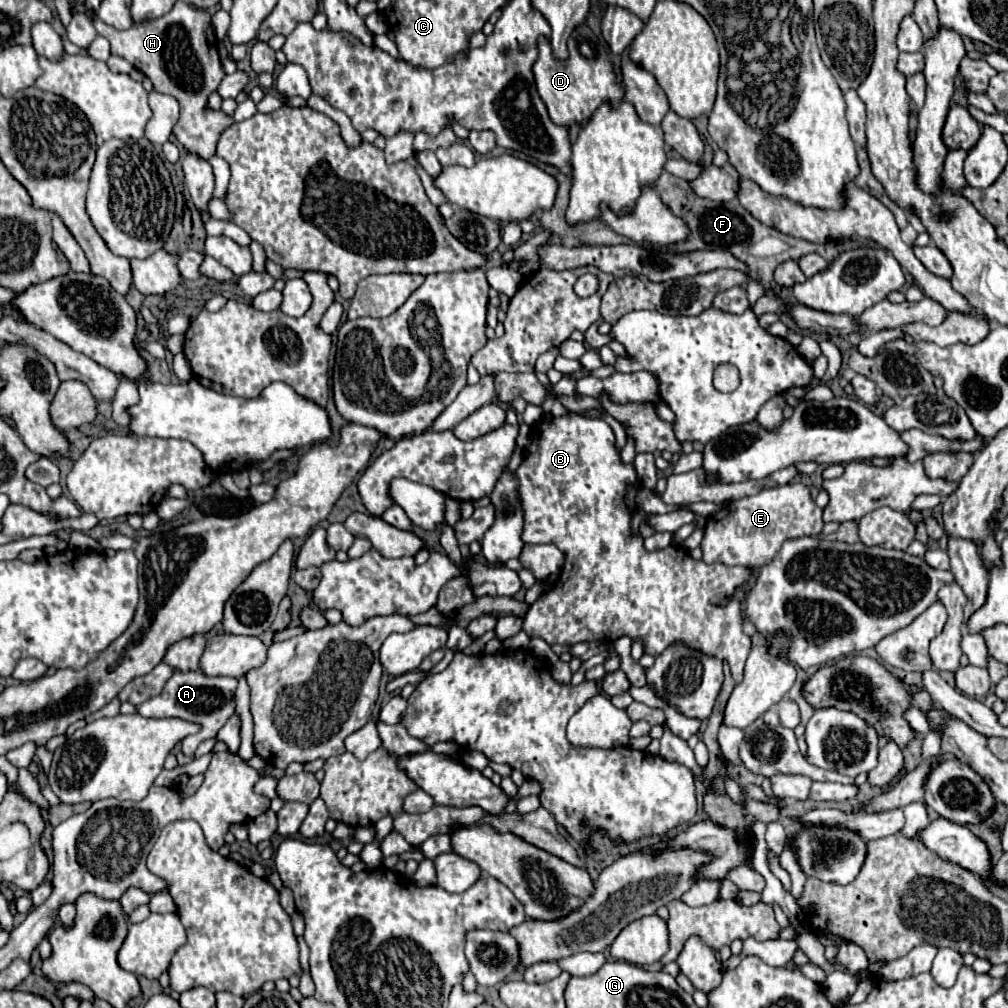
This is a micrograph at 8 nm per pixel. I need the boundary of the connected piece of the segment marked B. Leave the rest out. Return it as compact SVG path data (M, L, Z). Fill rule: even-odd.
M570 412L558 418L544 418L540 424L534 426L534 436L532 436L532 444L528 448L528 456L524 458L524 462L520 464L520 468L516 470L516 480L518 480L518 496L520 496L520 504L524 510L524 530L522 530L522 540L528 544L556 544L564 554L566 554L566 566L564 568L564 578L558 578L558 584L542 594L528 610L528 614L524 616L524 632L530 638L544 638L548 644L576 644L576 642L614 642L616 638L620 638L620 634L628 634L628 638L632 640L640 640L644 642L644 652L658 656L662 654L668 646L676 646L676 644L686 644L690 648L696 648L700 652L704 652L706 656L714 656L720 660L726 660L730 670L732 670L732 678L734 682L740 682L742 678L742 670L744 670L744 662L746 656L750 652L750 636L742 630L742 620L740 620L740 602L734 598L734 592L748 582L750 578L750 568L748 566L724 566L720 562L716 564L704 564L702 560L692 560L692 556L684 550L684 548L674 548L668 546L666 550L656 550L656 552L648 552L644 550L644 538L642 536L634 536L632 534L632 514L636 512L636 494L640 492L640 482L638 482L638 474L634 464L624 464L620 460L620 450L616 448L616 438L612 428L602 420L602 418L586 418L578 412ZM728 598L726 606L720 606L722 600Z

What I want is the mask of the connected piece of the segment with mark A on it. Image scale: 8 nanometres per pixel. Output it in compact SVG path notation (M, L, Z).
M190 670L190 672L174 672L174 676L166 682L162 694L142 702L136 706L138 714L146 718L182 718L186 722L194 722L200 726L198 734L192 734L182 740L182 752L186 756L194 756L196 748L218 734L218 730L226 724L226 720L234 714L234 692L236 692L238 680L228 676L206 676L202 670Z

